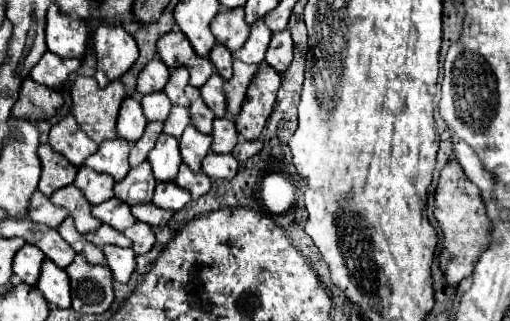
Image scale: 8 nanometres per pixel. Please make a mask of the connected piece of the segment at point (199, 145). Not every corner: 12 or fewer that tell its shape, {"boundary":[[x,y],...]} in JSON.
{"boundary":[[187,126],[179,140],[183,162],[199,172],[211,138]]}

